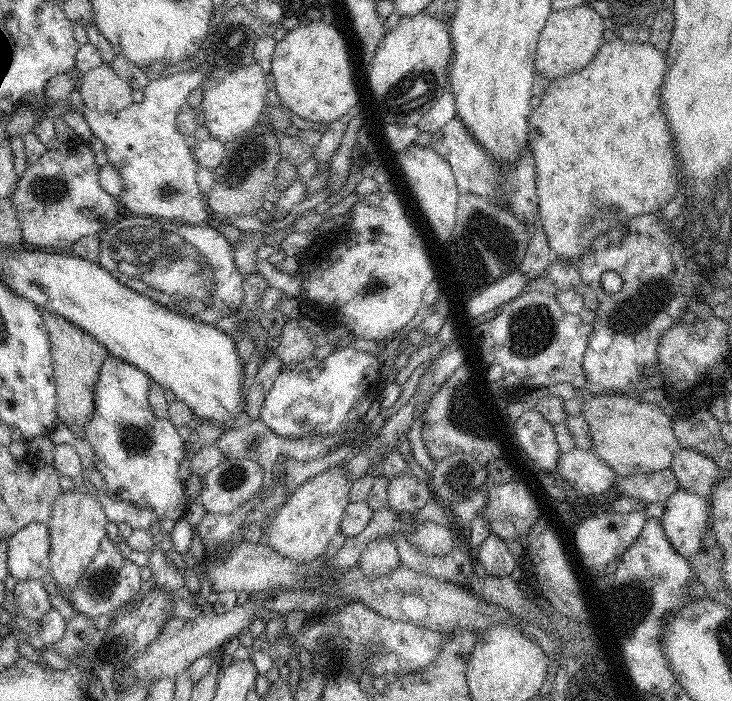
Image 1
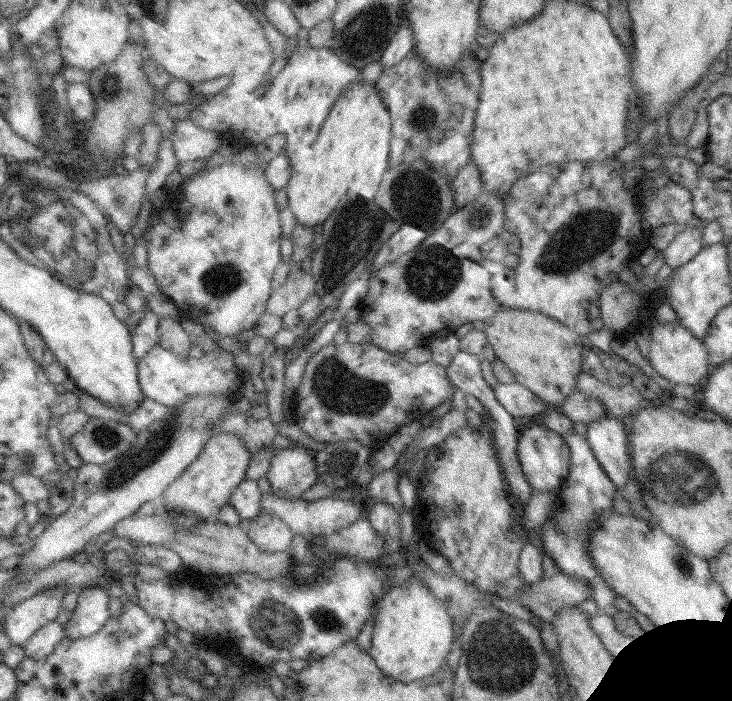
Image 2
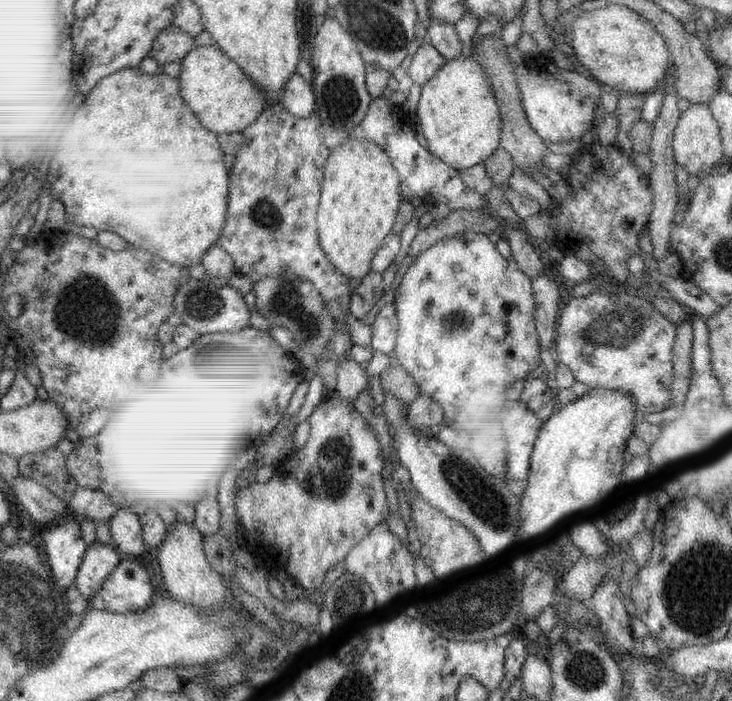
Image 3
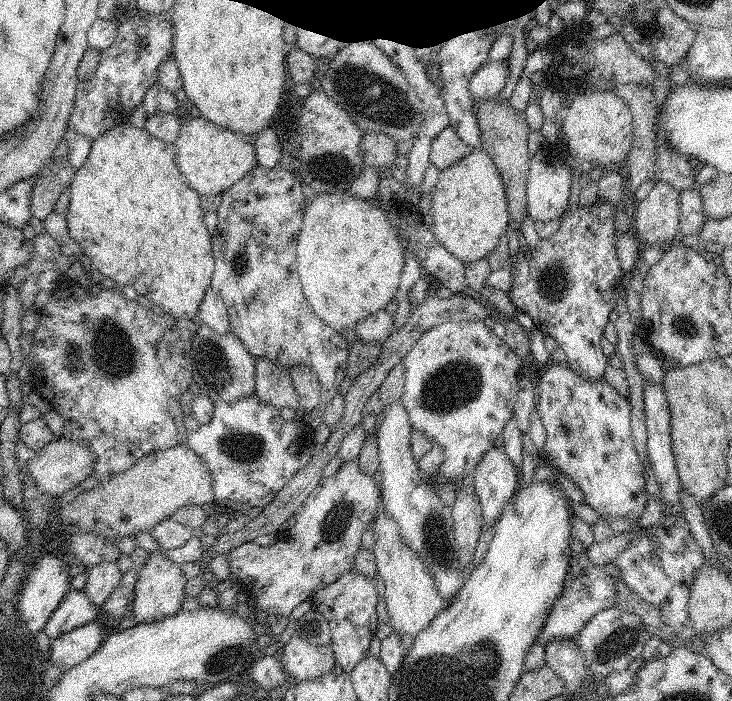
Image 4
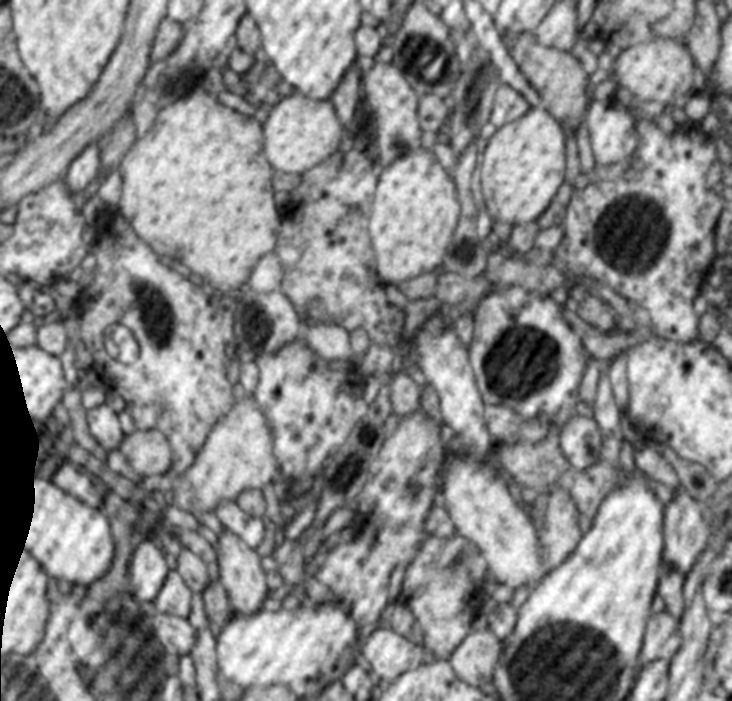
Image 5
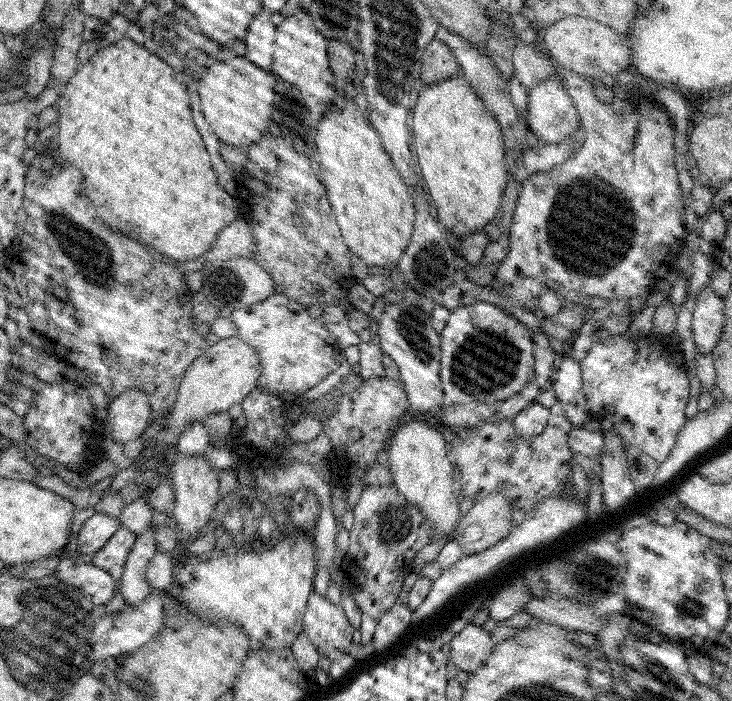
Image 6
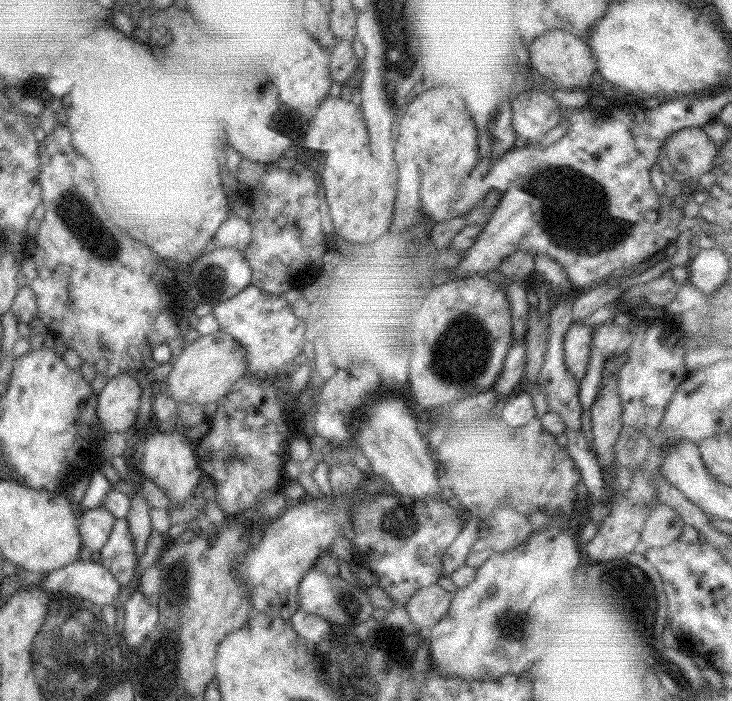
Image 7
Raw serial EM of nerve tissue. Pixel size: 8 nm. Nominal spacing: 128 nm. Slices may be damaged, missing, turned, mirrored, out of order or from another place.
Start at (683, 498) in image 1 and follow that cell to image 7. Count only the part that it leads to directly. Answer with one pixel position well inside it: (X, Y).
(96, 525)

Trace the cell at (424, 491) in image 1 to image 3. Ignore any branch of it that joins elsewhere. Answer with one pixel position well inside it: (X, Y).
(389, 568)

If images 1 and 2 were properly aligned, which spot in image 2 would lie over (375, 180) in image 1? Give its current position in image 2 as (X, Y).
(235, 153)

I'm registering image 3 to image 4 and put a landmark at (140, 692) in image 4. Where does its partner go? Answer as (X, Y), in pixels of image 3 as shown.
(185, 668)

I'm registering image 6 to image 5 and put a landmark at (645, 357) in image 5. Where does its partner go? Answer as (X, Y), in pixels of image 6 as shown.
(599, 348)

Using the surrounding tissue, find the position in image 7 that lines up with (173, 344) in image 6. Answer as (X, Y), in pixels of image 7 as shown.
(155, 341)

